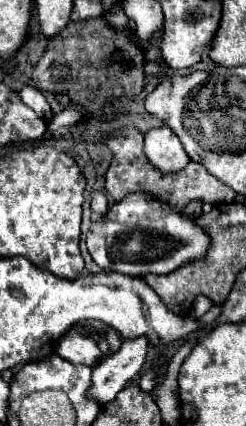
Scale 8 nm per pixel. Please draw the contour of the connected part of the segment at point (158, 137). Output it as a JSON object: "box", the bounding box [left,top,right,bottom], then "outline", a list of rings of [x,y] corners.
{"box":[145,125,189,173],"outline":[[[167,125],[151,129],[145,135],[145,155],[157,169],[165,173],[181,171],[189,163],[189,155],[185,153],[181,141]]]}

